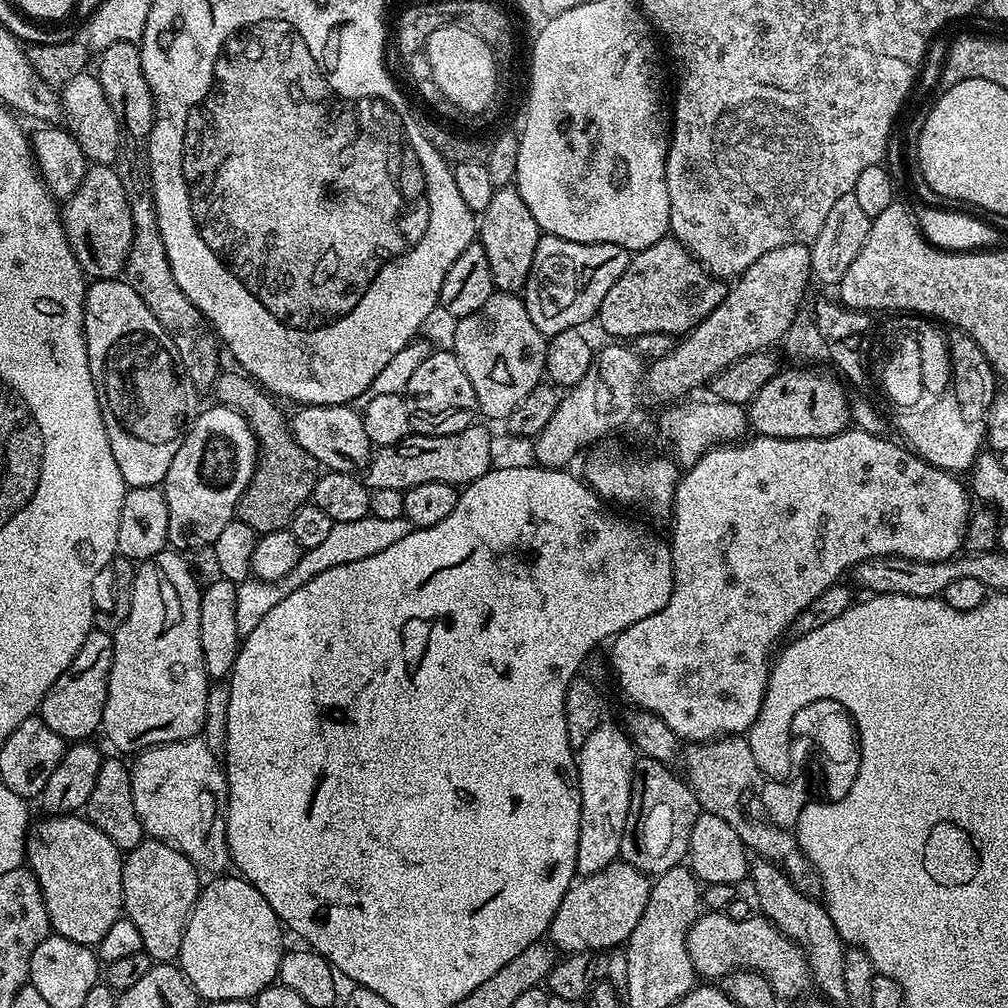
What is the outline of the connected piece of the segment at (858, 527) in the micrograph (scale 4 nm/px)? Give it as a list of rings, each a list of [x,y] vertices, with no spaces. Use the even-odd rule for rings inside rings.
[[[849,430],[840,432],[836,436],[830,438],[770,438],[769,436],[753,435],[751,438],[745,439],[743,442],[735,444],[721,444],[718,448],[711,448],[705,456],[698,458],[698,462],[694,467],[687,469],[677,479],[676,496],[672,499],[672,515],[670,523],[672,523],[672,536],[670,535],[670,547],[672,549],[672,593],[670,594],[670,602],[666,602],[666,606],[662,606],[662,610],[658,610],[658,614],[650,614],[646,618],[642,618],[642,622],[634,622],[626,630],[614,637],[612,644],[612,672],[616,675],[616,684],[620,687],[620,692],[629,700],[629,705],[635,706],[637,709],[645,712],[652,712],[658,718],[662,718],[662,722],[666,722],[666,726],[670,726],[670,730],[674,730],[681,741],[684,742],[703,742],[705,740],[714,740],[722,736],[738,736],[747,733],[752,724],[758,718],[758,714],[762,710],[762,702],[764,695],[768,689],[768,674],[770,671],[770,661],[773,659],[774,651],[772,647],[783,638],[791,629],[792,623],[798,618],[798,614],[802,614],[805,610],[812,607],[814,598],[818,598],[818,594],[822,594],[826,589],[832,587],[841,579],[840,576],[856,567],[857,564],[864,560],[873,560],[879,556],[901,556],[902,558],[910,558],[911,560],[925,560],[926,562],[938,562],[939,560],[951,560],[963,549],[964,535],[966,534],[966,526],[968,525],[968,517],[970,515],[970,507],[968,508],[968,500],[970,501],[970,492],[962,481],[958,480],[950,471],[944,471],[936,468],[927,461],[921,459],[912,450],[909,450],[903,443],[895,444],[892,440],[884,440],[883,435],[875,436],[869,432],[861,430]]]

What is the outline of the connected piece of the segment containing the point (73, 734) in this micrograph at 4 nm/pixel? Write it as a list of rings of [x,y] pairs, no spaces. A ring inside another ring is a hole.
[[[95,630],[88,632],[86,642],[82,642],[82,650],[74,654],[74,662],[70,662],[70,666],[62,670],[47,694],[40,697],[40,719],[65,742],[84,742],[92,738],[95,732],[101,731],[113,658],[113,633]]]

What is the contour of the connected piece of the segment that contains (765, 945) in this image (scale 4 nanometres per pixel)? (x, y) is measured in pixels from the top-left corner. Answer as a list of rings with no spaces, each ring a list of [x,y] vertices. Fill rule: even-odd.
[[[705,911],[690,926],[686,950],[697,977],[704,979],[705,976],[708,982],[719,981],[731,972],[757,972],[771,982],[777,997],[784,1002],[799,1001],[810,985],[808,957],[804,949],[798,947],[786,934],[779,932],[770,920],[765,920],[760,914],[753,914],[745,921],[735,921],[725,911]]]

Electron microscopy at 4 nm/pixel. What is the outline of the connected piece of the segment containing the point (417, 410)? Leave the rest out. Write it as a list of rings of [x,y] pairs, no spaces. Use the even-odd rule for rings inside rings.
[[[451,350],[429,351],[426,362],[422,362],[422,366],[414,370],[410,382],[406,382],[402,395],[410,418],[410,429],[421,436],[458,434],[458,430],[466,430],[477,423],[480,407],[474,386],[470,386],[470,378],[466,378],[462,362],[458,362],[455,352]]]

